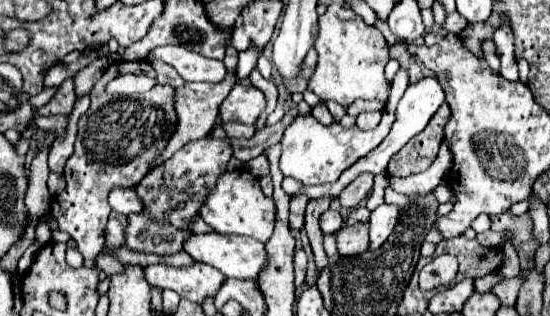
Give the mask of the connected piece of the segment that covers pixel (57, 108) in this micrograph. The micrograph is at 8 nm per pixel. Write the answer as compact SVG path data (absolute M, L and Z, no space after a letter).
M68 78L60 84L58 92L54 94L54 98L42 106L40 110L36 110L40 116L52 116L52 114L68 114L72 112L72 106L74 106L74 100L76 100L76 92L74 92L74 80Z

